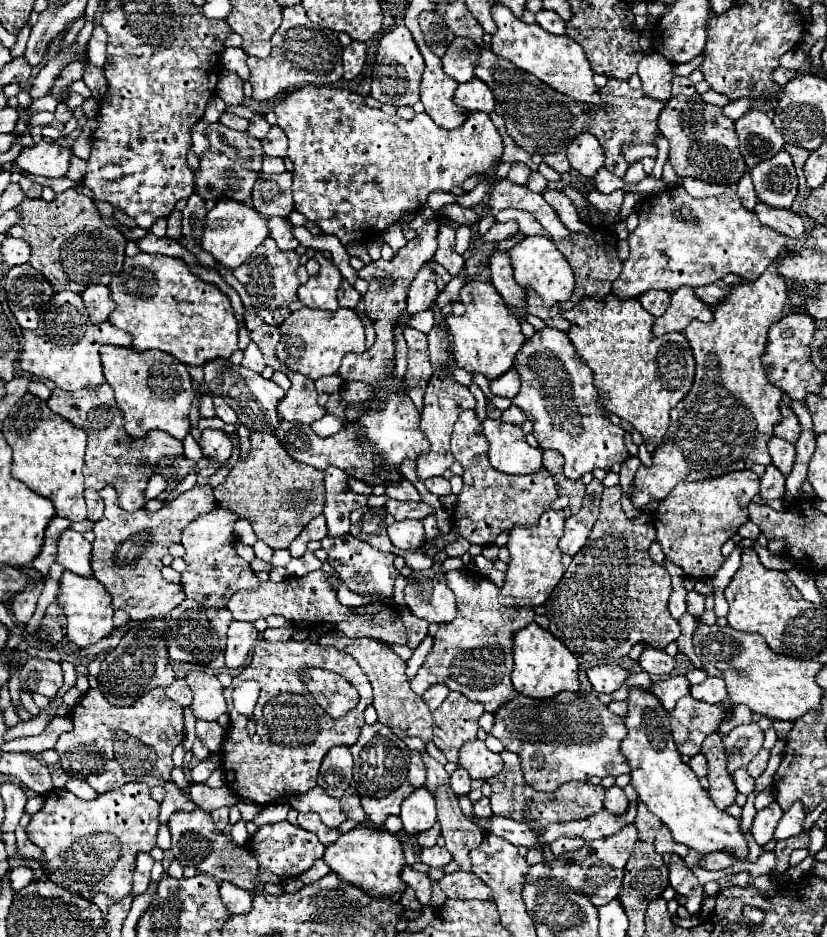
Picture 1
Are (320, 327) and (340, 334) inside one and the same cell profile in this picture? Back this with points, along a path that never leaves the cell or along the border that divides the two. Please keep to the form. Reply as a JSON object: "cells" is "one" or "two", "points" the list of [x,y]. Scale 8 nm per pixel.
{"cells":"one","points":[[330,333]]}

